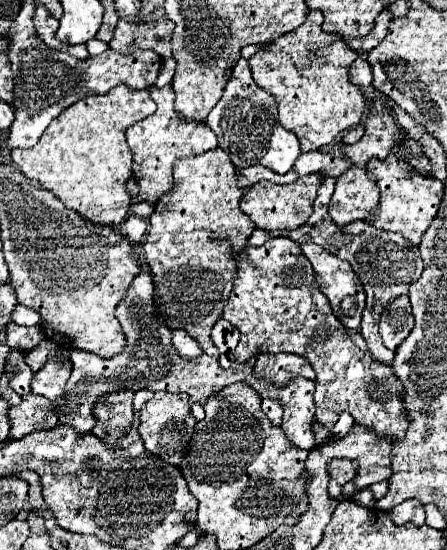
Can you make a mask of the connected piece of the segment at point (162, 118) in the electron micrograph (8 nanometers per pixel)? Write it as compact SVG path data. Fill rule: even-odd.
M171 84L165 88L151 86L149 92L157 104L157 110L127 130L127 142L133 152L133 176L139 182L139 200L157 202L157 198L173 186L173 162L183 156L197 156L207 150L215 150L217 138L207 124L197 126L197 122L179 120L177 112L173 110L175 94Z

